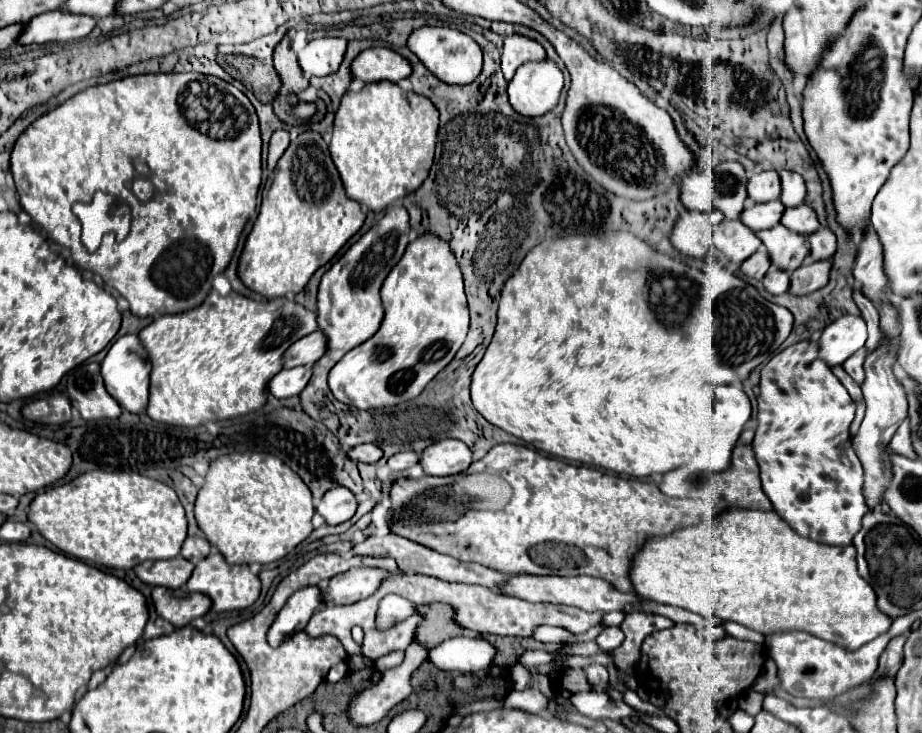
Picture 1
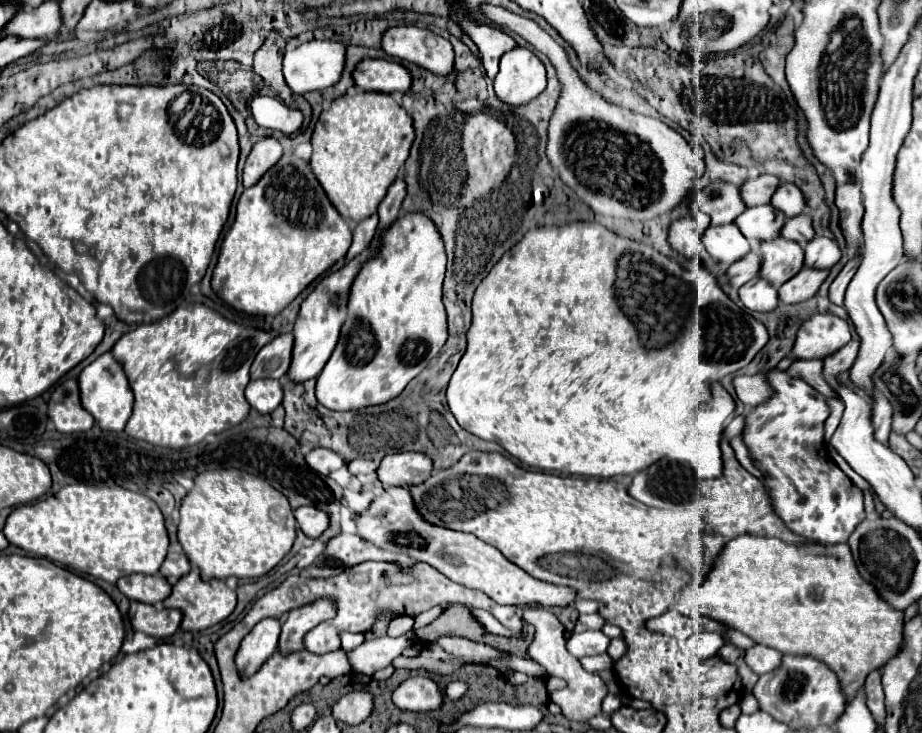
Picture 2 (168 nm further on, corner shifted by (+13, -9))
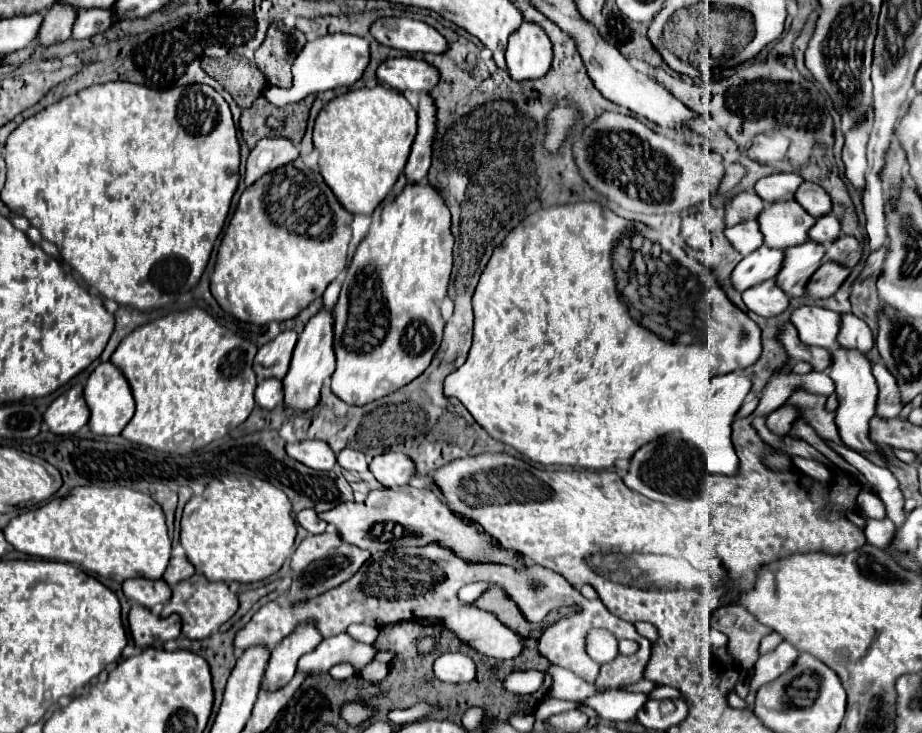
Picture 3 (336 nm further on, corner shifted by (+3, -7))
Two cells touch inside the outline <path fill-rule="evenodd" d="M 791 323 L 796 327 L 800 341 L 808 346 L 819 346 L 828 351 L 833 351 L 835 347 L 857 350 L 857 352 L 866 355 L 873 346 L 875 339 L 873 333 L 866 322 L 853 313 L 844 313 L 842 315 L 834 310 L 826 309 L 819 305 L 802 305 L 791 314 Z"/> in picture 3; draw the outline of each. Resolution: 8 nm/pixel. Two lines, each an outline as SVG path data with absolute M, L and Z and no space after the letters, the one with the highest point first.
M802 305L792 312L791 323L802 343L831 352L837 347L836 338L841 327L839 312L819 305Z
M844 313L841 315L840 333L836 338L837 347L844 349L857 350L857 352L866 355L873 346L875 339L873 333L866 322L853 313Z

